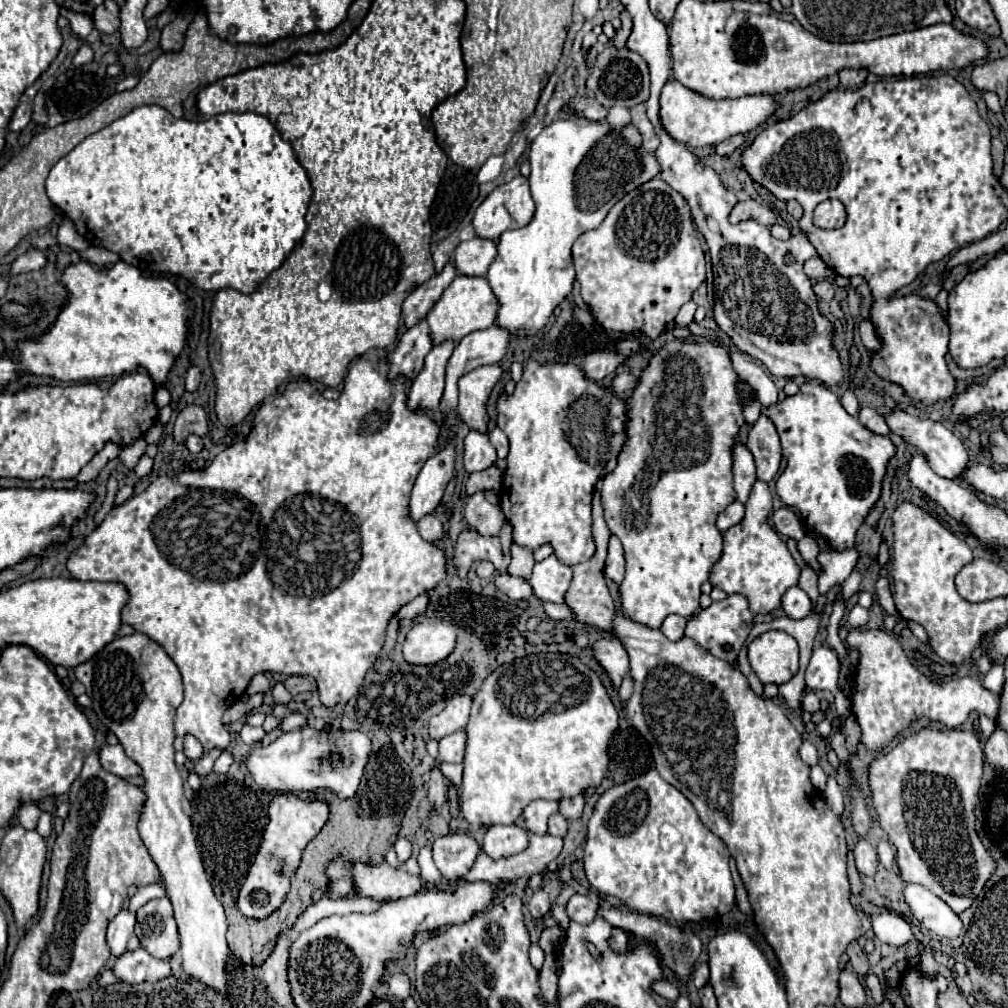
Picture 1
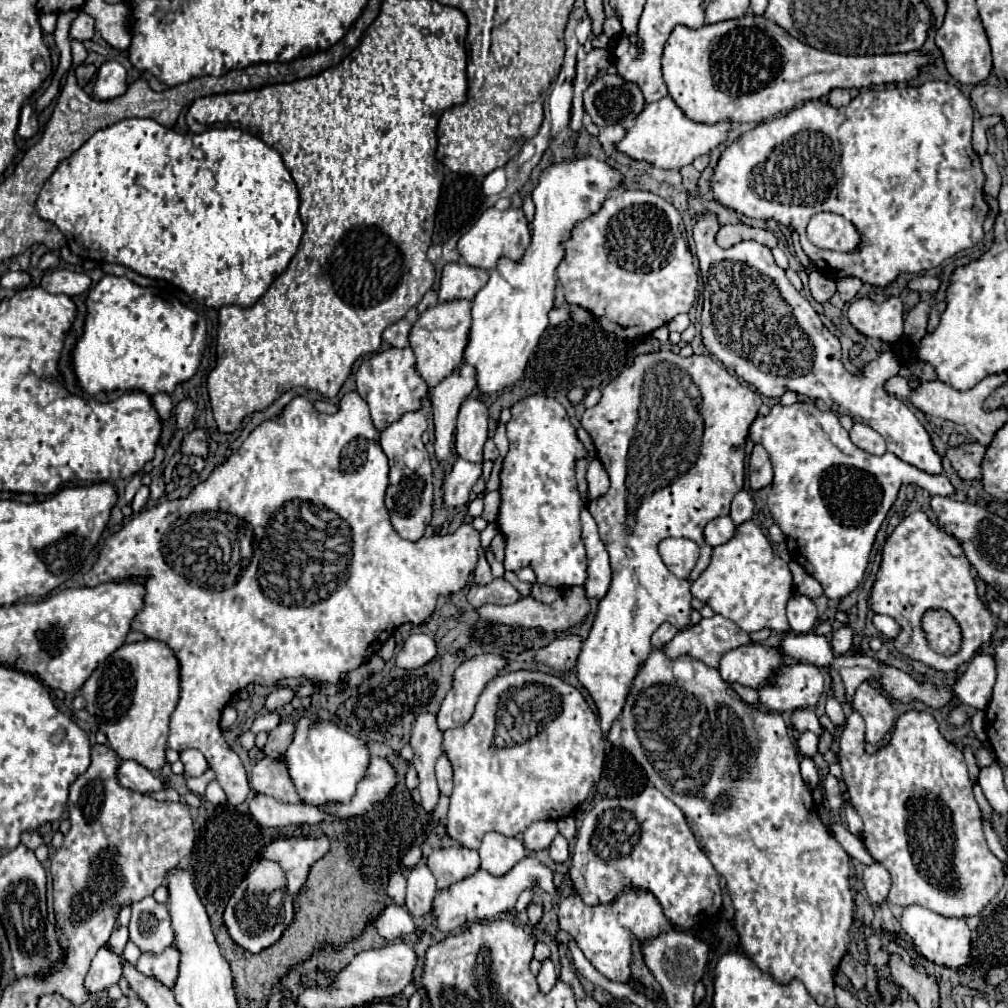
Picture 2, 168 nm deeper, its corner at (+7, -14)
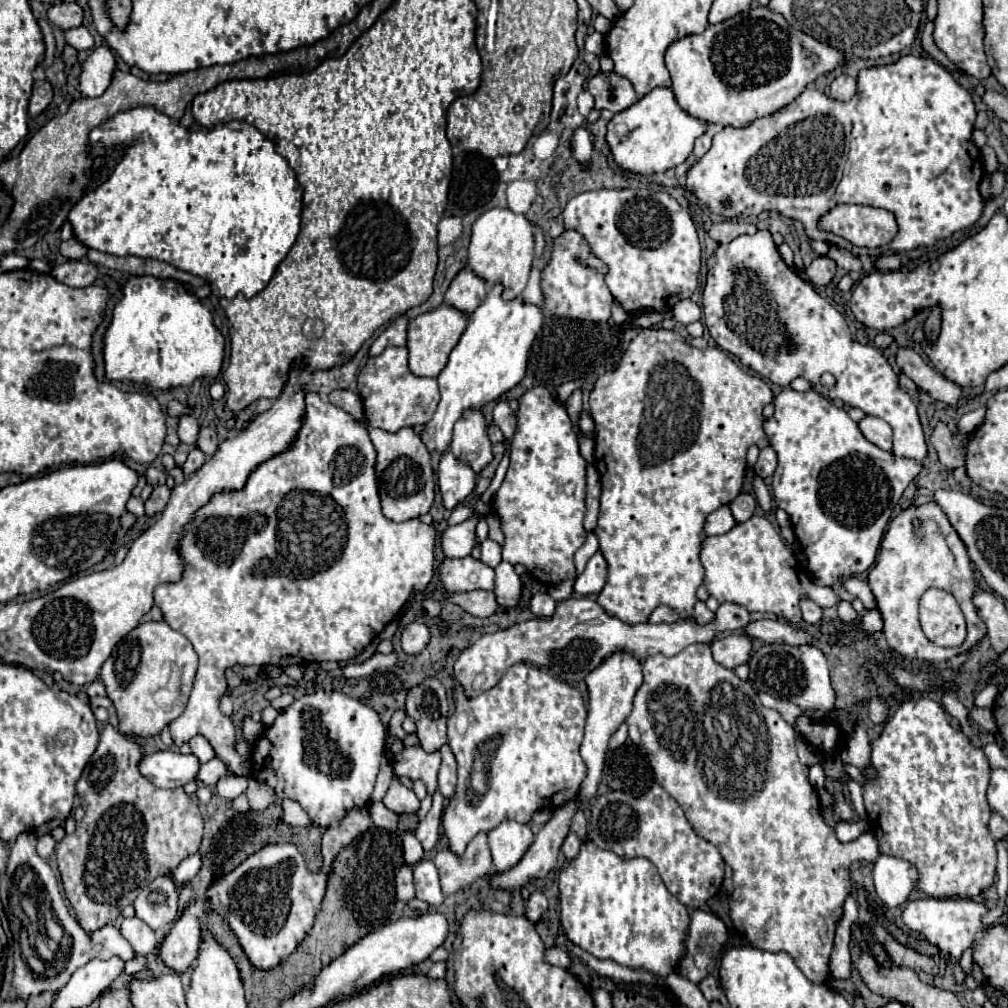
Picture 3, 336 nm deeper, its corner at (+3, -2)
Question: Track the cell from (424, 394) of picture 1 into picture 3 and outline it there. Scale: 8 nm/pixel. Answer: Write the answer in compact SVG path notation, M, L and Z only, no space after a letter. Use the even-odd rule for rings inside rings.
M402 427L396 433L382 429L370 429L370 439L378 451L376 475L378 491L382 499L382 511L392 521L410 521L430 511L434 503L434 469L430 451L422 443L420 435L412 427Z

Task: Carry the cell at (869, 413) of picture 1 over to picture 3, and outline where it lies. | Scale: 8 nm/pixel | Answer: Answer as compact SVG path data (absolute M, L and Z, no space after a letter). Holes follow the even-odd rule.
M866 415L866 417L858 423L858 427L860 427L860 431L864 433L864 437L866 437L868 441L872 441L874 445L878 445L880 449L886 449L886 451L892 449L892 427L890 427L884 419Z

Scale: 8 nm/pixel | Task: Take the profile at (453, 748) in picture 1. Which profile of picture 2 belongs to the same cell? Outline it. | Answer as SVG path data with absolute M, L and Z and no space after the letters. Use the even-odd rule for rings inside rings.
M442 753L436 761L436 779L438 779L440 793L450 795L452 793L452 765L450 765L446 753Z

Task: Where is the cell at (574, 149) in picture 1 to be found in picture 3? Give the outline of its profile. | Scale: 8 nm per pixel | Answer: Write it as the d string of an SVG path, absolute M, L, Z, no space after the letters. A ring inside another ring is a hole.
M502 283L490 287L486 299L468 317L468 327L462 333L458 345L452 349L448 365L438 377L442 399L432 421L426 423L424 431L420 433L430 451L448 451L452 427L460 419L462 411L482 409L486 403L496 401L502 393L516 387L526 373L528 351L544 323L544 311L534 303L526 303L522 297L504 301L502 291Z

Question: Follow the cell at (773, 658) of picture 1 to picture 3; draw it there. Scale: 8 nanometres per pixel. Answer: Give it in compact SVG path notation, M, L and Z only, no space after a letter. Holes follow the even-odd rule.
M746 633L722 635L720 639L714 639L710 647L714 659L726 669L736 669L752 657L752 639Z

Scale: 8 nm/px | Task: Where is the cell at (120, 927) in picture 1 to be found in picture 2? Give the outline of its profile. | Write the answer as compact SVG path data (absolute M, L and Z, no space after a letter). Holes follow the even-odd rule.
M102 947L92 959L92 967L86 975L86 991L90 997L94 997L112 987L114 983L118 983L120 977L122 977L120 959L106 947Z

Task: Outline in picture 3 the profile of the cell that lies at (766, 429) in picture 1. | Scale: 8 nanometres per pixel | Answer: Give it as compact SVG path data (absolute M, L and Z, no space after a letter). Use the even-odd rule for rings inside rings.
M764 447L758 455L754 471L758 477L770 477L776 469L776 451L772 447Z

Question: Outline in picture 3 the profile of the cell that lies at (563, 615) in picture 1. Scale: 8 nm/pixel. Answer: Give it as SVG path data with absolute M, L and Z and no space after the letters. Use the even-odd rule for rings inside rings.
M472 557L466 559L444 559L438 573L442 573L440 581L448 593L466 593L474 589L494 589L494 569L486 567L482 561L476 561Z

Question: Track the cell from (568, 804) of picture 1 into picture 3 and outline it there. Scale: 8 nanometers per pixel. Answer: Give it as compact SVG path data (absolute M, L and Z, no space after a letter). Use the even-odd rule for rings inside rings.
M578 809L576 815L572 817L570 831L574 831L578 837L586 837L586 817L584 817L584 813L582 813L580 809Z

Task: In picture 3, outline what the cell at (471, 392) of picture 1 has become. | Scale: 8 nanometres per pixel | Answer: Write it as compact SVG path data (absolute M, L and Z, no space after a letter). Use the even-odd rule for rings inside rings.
M468 409L462 413L460 421L454 425L450 451L468 463L476 473L492 461L490 439L488 439L488 421L480 409Z

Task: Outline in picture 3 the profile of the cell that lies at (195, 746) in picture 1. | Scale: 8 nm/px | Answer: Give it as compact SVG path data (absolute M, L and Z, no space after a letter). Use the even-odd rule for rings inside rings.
M196 735L196 737L192 737L188 743L190 743L192 753L198 757L198 761L200 761L200 763L206 763L206 761L210 761L210 759L214 757L214 749L212 749L212 745L208 743L208 739L206 739L206 737Z

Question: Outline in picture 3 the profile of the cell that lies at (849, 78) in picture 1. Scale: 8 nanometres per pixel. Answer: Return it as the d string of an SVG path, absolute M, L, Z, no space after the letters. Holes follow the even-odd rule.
M846 73L838 75L830 85L830 95L838 101L850 101L854 97L854 93L856 93L856 79L852 79Z

